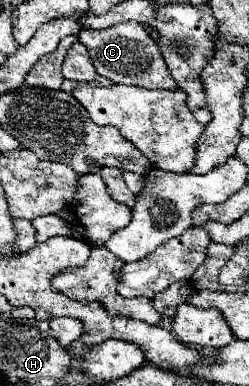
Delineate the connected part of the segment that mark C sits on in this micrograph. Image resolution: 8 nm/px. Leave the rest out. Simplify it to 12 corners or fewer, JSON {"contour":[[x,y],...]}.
{"contour":[[138,22],[80,30],[96,72],[142,88],[178,88]]}

